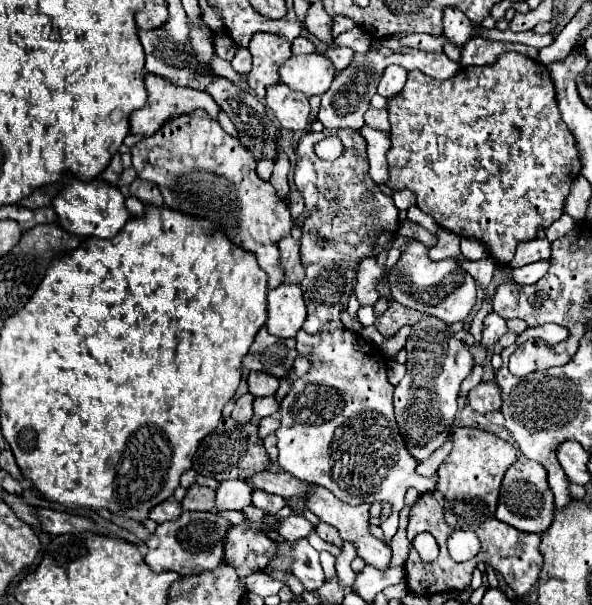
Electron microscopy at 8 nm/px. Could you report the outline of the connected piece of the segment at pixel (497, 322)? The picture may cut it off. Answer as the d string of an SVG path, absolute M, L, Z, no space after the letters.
M488 313L486 319L484 319L484 331L482 331L482 345L484 347L490 347L494 345L504 333L508 331L506 327L506 321L498 315L498 313Z

